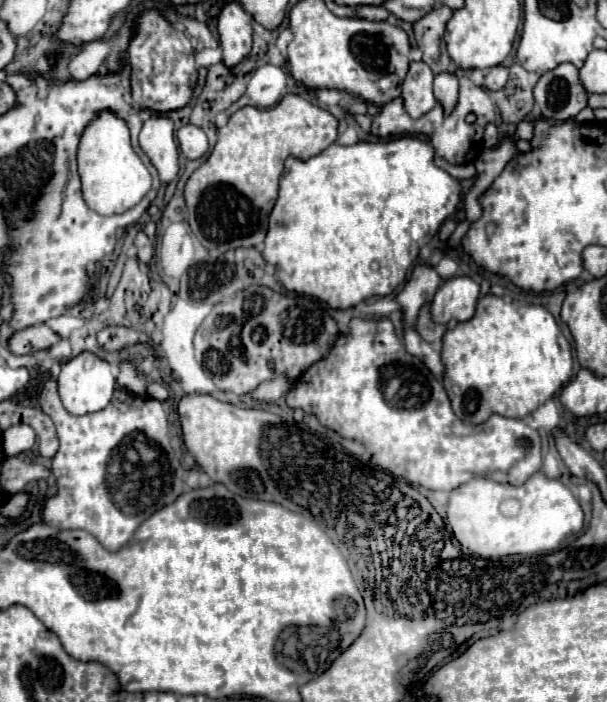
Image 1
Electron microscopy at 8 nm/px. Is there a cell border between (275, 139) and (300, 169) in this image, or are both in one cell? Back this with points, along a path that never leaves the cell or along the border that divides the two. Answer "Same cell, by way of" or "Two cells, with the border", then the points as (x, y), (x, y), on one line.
Two cells, with the border (280, 188), (280, 177), (284, 170), (284, 163), (289, 156), (308, 160), (310, 157), (317, 156), (318, 153), (322, 152)

